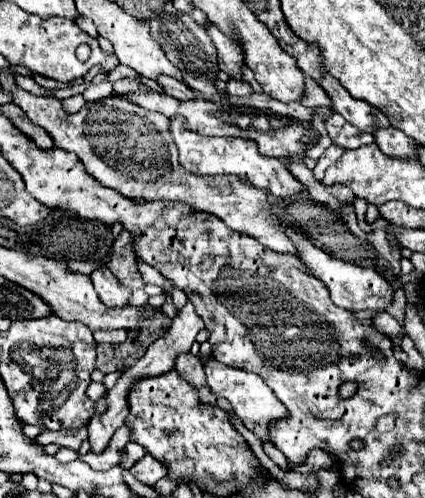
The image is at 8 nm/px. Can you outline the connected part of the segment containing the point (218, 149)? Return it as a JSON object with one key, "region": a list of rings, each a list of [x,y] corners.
{"region":[[[170,119],[170,133],[180,151],[180,165],[194,175],[240,175],[250,179],[250,183],[258,189],[266,189],[276,197],[288,197],[302,191],[302,185],[292,177],[292,173],[284,167],[282,161],[274,157],[264,157],[256,151],[256,143],[252,139],[242,137],[204,137],[196,131],[186,129],[184,119]]]}

